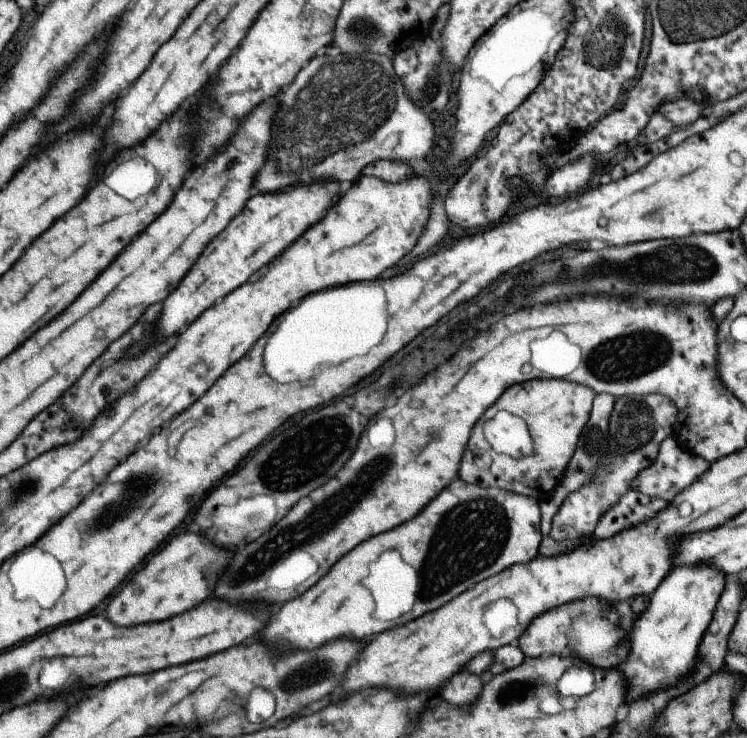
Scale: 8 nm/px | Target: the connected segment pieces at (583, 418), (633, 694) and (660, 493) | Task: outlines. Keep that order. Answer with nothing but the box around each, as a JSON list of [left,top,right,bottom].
[[459,379,595,501],[619,564,725,702],[630,435,709,502]]

